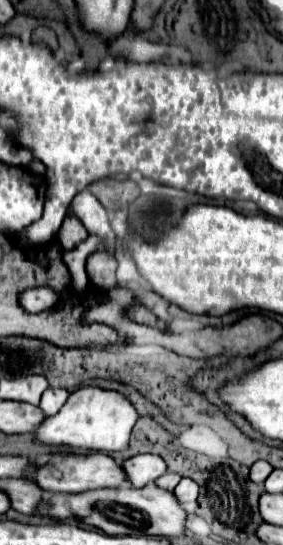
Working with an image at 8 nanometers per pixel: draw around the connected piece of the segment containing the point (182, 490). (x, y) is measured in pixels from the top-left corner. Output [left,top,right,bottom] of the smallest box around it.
[173,478,199,504]

